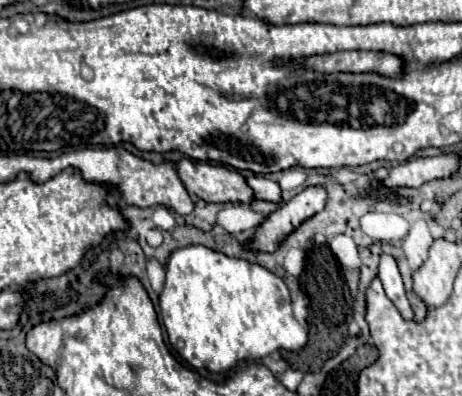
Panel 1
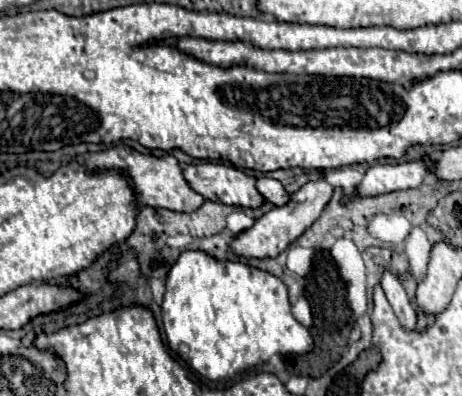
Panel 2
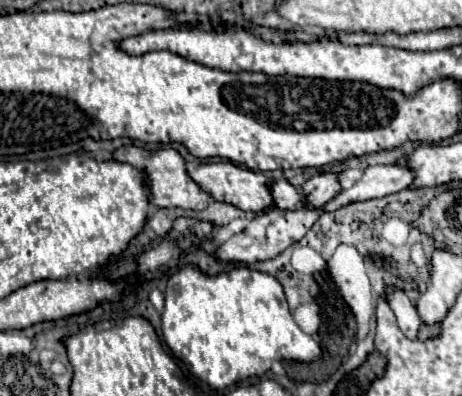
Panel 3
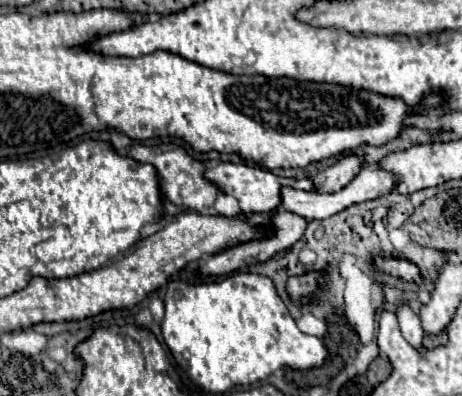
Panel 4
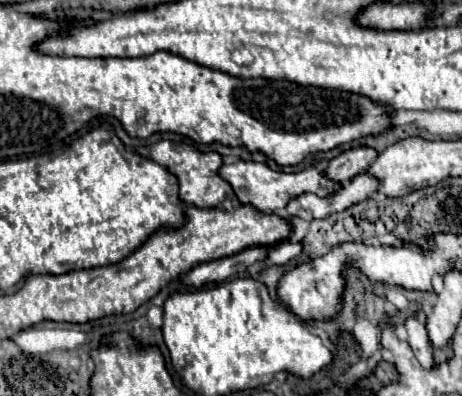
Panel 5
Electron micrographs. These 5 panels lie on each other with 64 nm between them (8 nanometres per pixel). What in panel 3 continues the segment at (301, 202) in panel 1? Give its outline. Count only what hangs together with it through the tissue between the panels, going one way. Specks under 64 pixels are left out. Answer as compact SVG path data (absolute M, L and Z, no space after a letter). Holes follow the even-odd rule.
M322 172L302 186L304 196L308 196L308 200L316 200L316 204L320 204L320 200L330 200L340 190L338 172ZM270 208L258 214L246 230L242 230L240 234L234 234L228 242L216 246L214 258L222 262L232 262L232 264L254 264L260 260L270 260L280 252L284 252L288 246L296 244L312 228L316 220L318 220L316 212L292 212L292 210Z

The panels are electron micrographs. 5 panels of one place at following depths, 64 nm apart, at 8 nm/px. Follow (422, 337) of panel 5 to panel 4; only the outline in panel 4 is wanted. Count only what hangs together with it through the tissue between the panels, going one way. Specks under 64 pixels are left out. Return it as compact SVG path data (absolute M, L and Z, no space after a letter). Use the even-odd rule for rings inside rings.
M408 304L400 306L398 312L398 322L400 322L400 330L404 334L404 338L410 342L412 348L416 350L422 350L422 340L424 340L424 330L422 330L422 324L420 324L420 318L412 312L412 308Z

